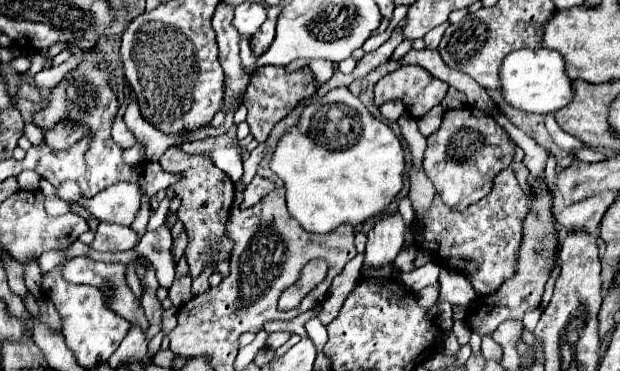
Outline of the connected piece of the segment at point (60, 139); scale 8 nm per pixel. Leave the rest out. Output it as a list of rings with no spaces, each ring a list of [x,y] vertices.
[[[61,121],[61,125],[57,125],[49,133],[45,133],[45,139],[53,149],[65,149],[65,147],[73,145],[73,141],[79,141],[83,135],[85,135],[85,127]]]

